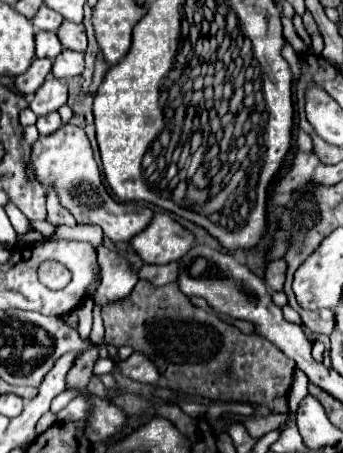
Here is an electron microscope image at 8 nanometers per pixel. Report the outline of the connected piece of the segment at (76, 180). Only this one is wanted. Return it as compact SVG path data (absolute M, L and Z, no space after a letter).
M64 124L54 134L40 136L32 144L30 164L36 182L40 182L44 188L54 188L60 206L64 206L78 224L100 226L112 242L128 242L132 236L144 230L152 218L150 208L140 204L118 204L110 194L106 194L98 164L92 156L90 140L86 132L74 124Z

